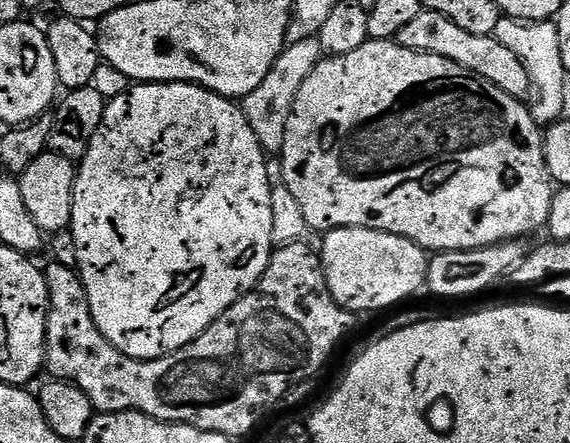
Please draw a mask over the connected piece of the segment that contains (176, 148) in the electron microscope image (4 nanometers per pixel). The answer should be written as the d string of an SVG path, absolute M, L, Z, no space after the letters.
M140 82L132 86L129 92L124 92L121 96L114 97L113 100L111 97L111 99L107 101L102 122L98 126L98 130L86 150L84 159L79 161L78 164L76 185L74 186L74 214L72 215L70 235L72 235L72 244L76 247L74 267L80 274L80 281L84 283L86 298L90 302L90 310L94 314L94 322L98 326L98 330L102 330L102 334L105 338L109 340L115 348L122 350L122 354L126 354L135 360L157 360L163 356L169 356L171 352L182 350L182 346L186 346L199 338L227 308L234 306L234 302L238 302L247 292L251 292L255 289L256 283L260 281L262 274L266 270L266 266L271 262L272 253L274 251L272 242L274 210L270 210L270 198L272 197L274 180L268 177L268 164L264 159L266 159L264 148L258 142L258 138L254 138L254 130L250 130L250 122L246 122L243 107L241 107L239 103L233 102L229 97L219 96L217 92L212 92L208 88L202 88L198 84L146 84Z

